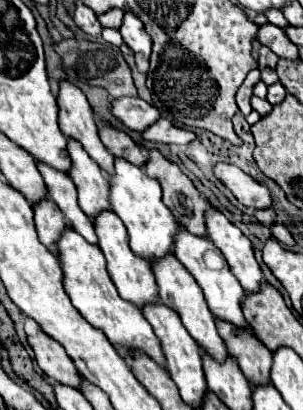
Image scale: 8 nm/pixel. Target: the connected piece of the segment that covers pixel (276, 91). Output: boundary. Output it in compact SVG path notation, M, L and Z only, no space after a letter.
M275 82L275 84L271 84L269 86L269 92L267 92L267 100L271 102L271 104L279 104L283 98L285 98L285 88L283 88L283 84L281 82Z

